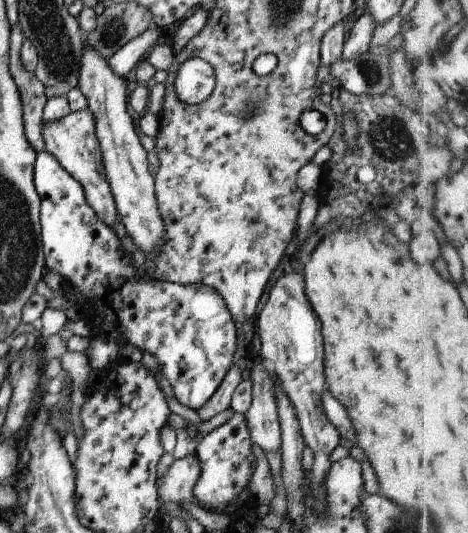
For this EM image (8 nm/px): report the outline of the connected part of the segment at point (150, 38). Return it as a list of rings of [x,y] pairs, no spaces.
[[[155,25],[150,26],[106,59],[107,64],[116,75],[128,79],[136,64],[145,58],[147,52],[157,42],[157,38],[163,34],[164,30]]]

